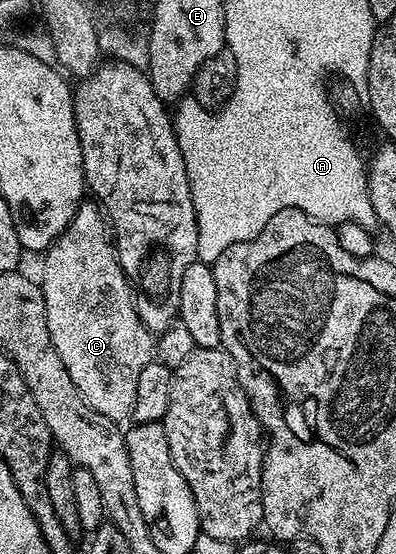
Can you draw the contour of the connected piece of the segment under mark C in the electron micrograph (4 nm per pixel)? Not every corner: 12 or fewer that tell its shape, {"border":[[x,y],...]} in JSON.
{"border":[[90,202],[42,256],[53,349],[131,419],[157,343]]}

